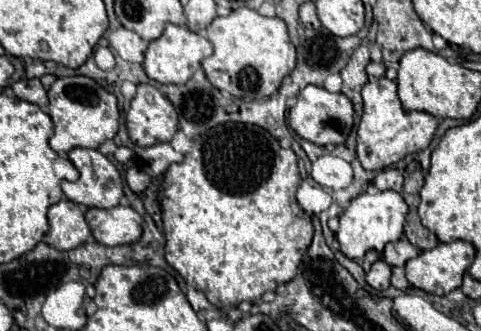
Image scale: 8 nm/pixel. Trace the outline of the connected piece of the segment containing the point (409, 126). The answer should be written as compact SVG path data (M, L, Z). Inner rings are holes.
M378 78L370 80L362 88L362 98L364 98L364 114L358 126L358 160L364 170L384 170L398 160L402 160L408 154L424 150L434 134L436 134L436 118L426 112L404 112L400 106L400 98L396 94L396 82L388 78Z

